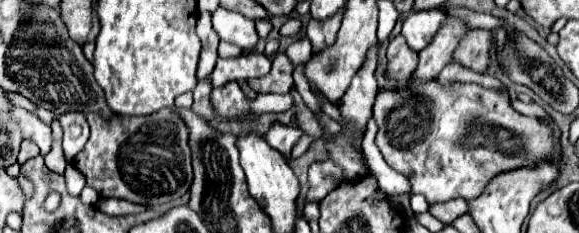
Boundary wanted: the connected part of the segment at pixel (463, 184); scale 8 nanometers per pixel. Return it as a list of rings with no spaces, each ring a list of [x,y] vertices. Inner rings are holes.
[[[431,80],[399,90],[381,90],[375,98],[373,116],[379,126],[375,144],[385,162],[411,182],[413,194],[423,194],[429,204],[449,202],[453,198],[473,200],[501,172],[537,168],[541,162],[561,160],[561,152],[553,140],[553,128],[545,120],[515,112],[507,92],[485,90],[477,84],[443,88],[437,80]]]

